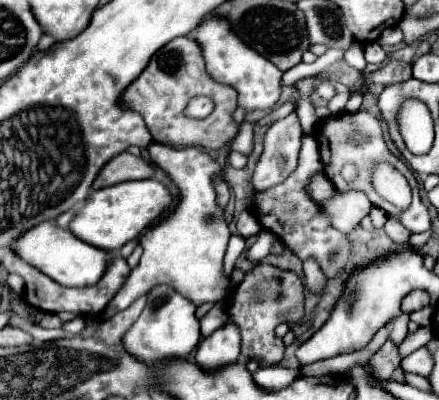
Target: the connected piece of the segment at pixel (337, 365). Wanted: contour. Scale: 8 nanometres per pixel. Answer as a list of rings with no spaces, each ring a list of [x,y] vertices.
[[[391,324],[383,326],[383,328],[373,336],[373,340],[371,340],[363,350],[357,350],[357,352],[353,352],[353,354],[343,354],[343,356],[327,358],[327,360],[315,362],[313,366],[303,366],[303,368],[301,368],[301,374],[303,374],[303,376],[343,374],[343,372],[347,372],[351,366],[367,362],[367,358],[371,358],[371,354],[375,354],[375,352],[381,348],[381,344],[389,338],[389,332],[391,332]]]

